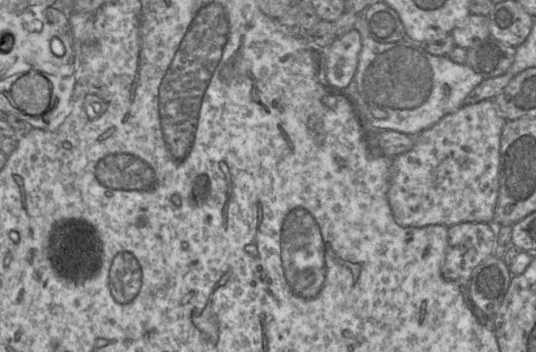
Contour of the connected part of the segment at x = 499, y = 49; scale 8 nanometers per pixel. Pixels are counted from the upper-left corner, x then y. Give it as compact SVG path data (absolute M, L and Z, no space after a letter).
M488 37L481 43L467 49L467 62L476 73L484 79L495 78L505 74L511 67L516 47Z

